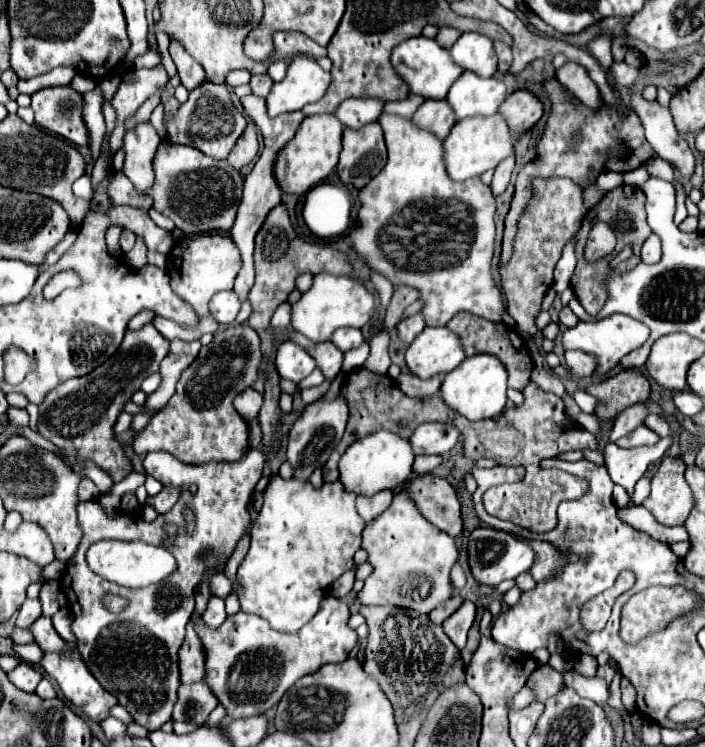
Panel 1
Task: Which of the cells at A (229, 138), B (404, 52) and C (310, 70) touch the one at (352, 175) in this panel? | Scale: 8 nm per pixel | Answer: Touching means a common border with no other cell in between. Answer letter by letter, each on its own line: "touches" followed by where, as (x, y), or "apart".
A: apart
B: apart
C: apart

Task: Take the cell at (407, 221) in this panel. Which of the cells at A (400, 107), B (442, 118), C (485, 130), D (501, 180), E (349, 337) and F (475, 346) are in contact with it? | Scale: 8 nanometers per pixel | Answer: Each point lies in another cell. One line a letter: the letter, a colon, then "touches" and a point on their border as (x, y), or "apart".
A: touches (397, 114)
B: touches (426, 129)
C: touches (446, 169)
D: touches (491, 191)
E: apart
F: touches (475, 315)

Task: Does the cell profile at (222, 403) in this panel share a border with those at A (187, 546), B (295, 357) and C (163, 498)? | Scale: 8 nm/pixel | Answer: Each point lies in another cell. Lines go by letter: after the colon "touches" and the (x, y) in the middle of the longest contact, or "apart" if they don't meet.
A: touches (197, 463)
B: apart
C: apart

